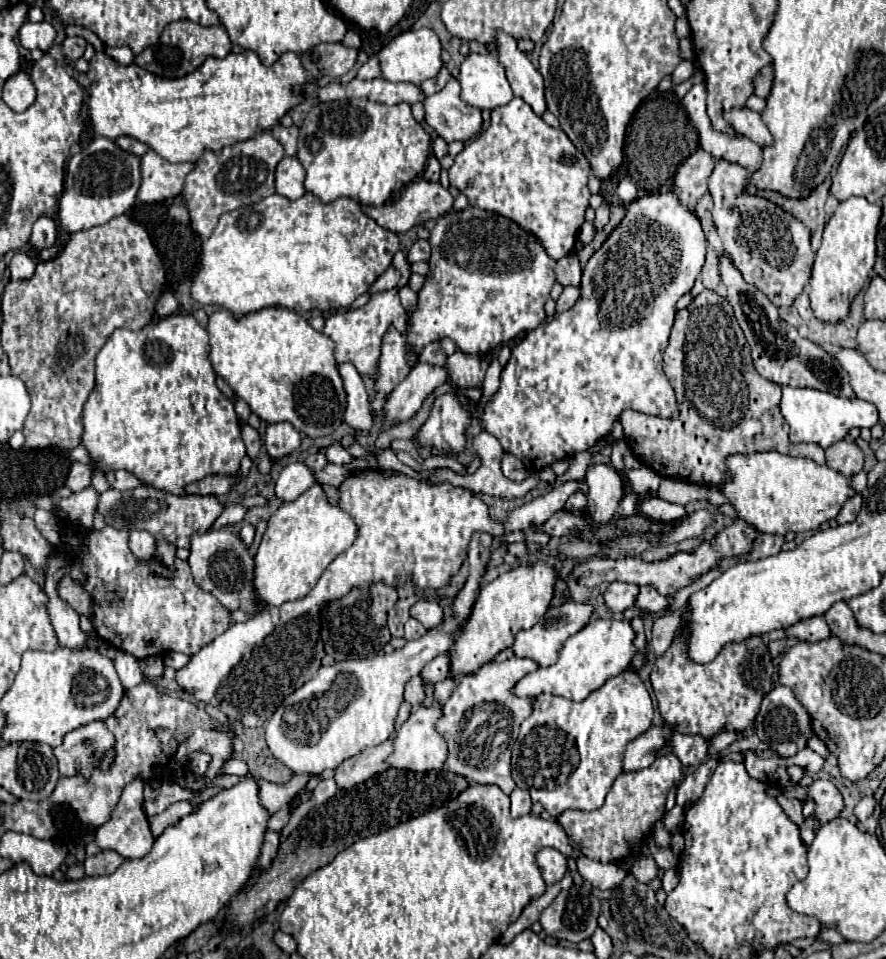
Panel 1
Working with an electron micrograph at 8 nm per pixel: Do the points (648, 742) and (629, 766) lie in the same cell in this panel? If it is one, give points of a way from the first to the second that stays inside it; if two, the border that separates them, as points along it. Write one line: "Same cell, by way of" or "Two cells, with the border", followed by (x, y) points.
Same cell, by way of (637, 754)

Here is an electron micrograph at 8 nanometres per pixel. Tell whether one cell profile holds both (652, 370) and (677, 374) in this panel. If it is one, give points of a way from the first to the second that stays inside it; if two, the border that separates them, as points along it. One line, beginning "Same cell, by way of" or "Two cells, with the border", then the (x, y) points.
Two cells, with the border (679, 414), (674, 387), (670, 384), (663, 369), (663, 355), (669, 342), (670, 333)

